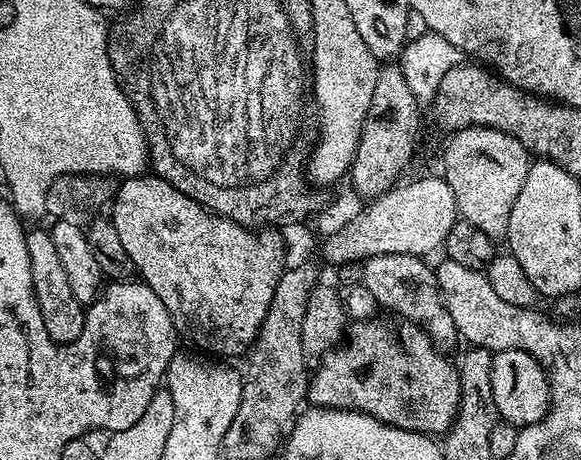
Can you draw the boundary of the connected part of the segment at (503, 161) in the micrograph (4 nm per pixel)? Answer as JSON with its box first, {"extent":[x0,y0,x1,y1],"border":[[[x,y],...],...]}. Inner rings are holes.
{"extent":[441,126,532,240],"border":[[[469,126],[453,131],[442,154],[441,173],[456,200],[461,221],[476,224],[484,236],[495,240],[505,239],[508,232],[508,216],[520,188],[532,165],[530,151],[510,134],[487,126]]]}

